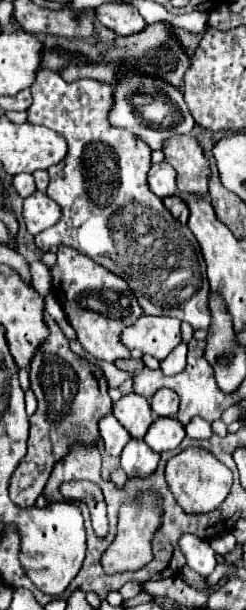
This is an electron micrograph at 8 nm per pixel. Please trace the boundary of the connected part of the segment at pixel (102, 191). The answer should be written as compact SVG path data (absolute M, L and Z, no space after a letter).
M40 69L30 91L34 103L28 109L28 123L44 125L62 135L68 143L66 157L48 169L48 197L60 205L62 215L56 225L34 237L36 247L42 251L48 251L52 245L78 249L98 265L122 277L130 285L146 315L176 317L190 323L192 329L208 329L212 321L208 307L210 287L206 281L206 265L200 253L200 245L190 229L180 221L174 221L174 217L170 217L170 211L162 205L162 199L150 191L150 147L132 133L110 127L108 111L112 107L112 85L94 79L78 79L74 83L66 83L58 71Z

